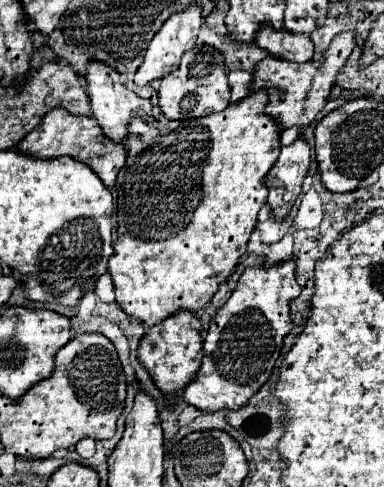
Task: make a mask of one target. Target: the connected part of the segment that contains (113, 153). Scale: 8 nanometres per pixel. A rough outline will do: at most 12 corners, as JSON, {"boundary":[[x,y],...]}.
{"boundary":[[43,117],[19,153],[71,157],[111,187],[127,151],[93,117]]}

